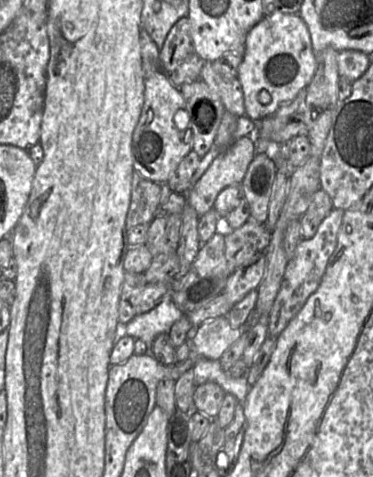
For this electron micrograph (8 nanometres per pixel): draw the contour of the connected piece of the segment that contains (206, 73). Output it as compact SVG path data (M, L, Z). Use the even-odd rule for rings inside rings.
M206 62L202 67L199 79L219 95L226 111L236 116L245 116L243 90L237 78L222 77L214 70L212 63Z

